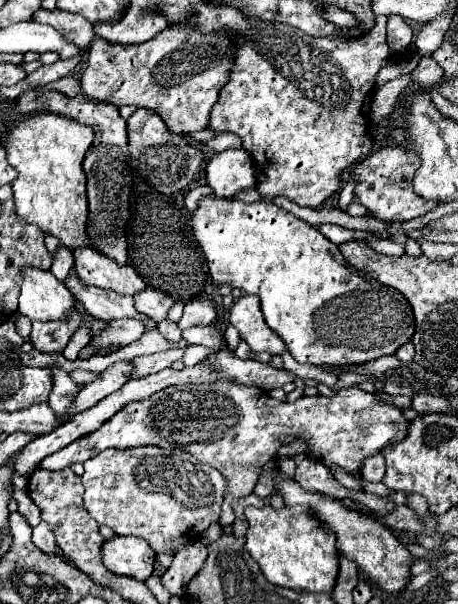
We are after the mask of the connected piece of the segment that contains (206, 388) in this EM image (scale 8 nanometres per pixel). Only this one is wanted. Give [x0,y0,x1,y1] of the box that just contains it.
[43,381,407,525]

